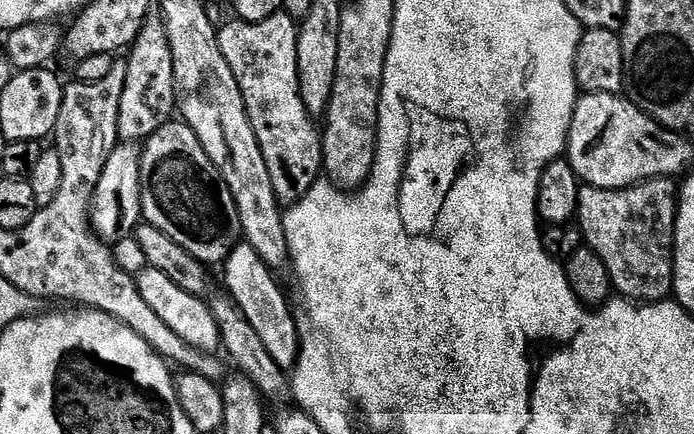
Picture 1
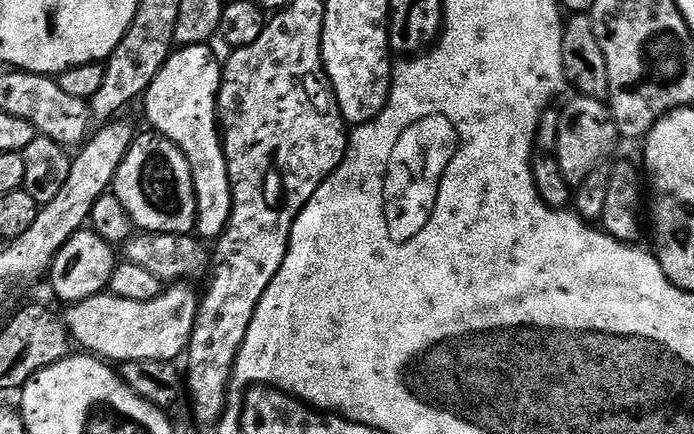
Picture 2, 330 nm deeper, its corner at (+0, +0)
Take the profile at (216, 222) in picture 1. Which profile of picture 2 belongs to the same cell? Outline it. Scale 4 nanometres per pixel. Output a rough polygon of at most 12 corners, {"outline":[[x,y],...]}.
{"outline":[[137,135],[111,191],[137,229],[189,235],[196,195],[182,150]]}

